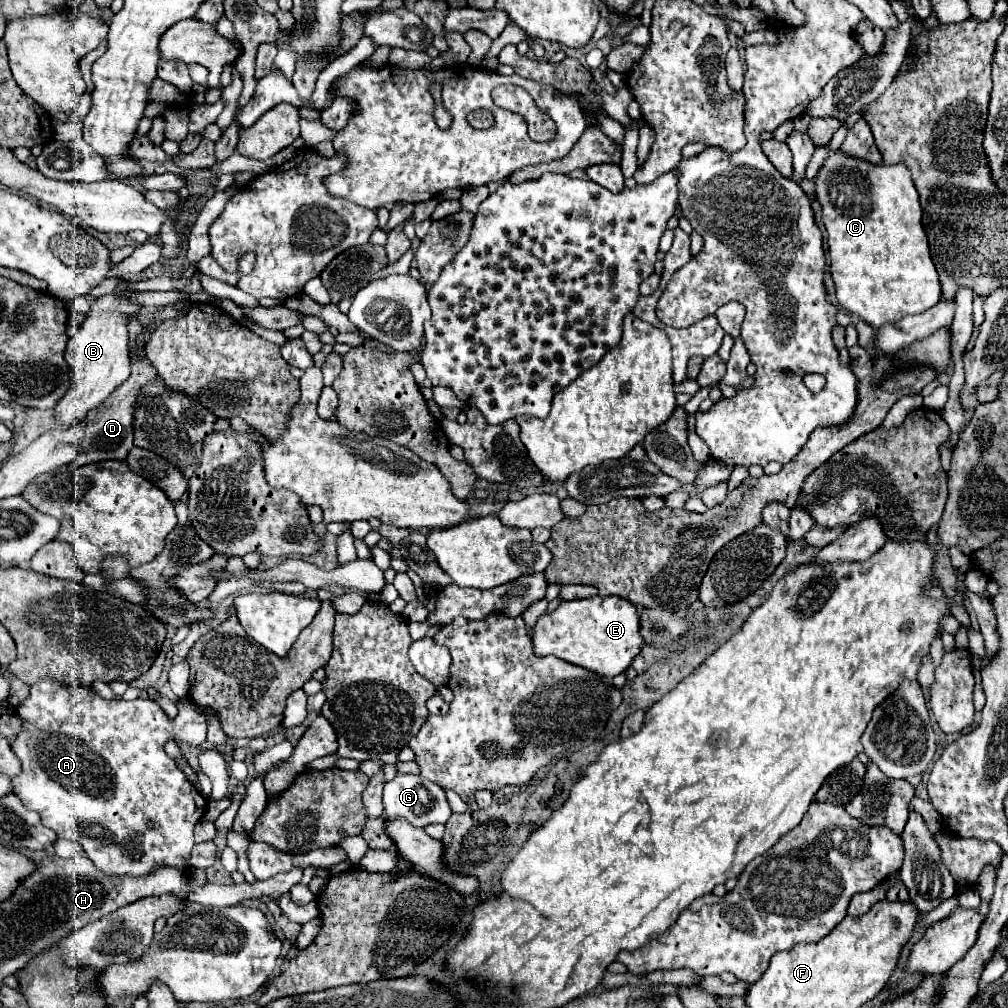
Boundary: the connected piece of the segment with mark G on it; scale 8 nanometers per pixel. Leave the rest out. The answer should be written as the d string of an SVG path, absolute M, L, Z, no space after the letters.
M396 775L392 781L384 785L384 809L388 819L404 819L412 827L428 827L432 823L446 823L452 815L450 805L446 801L446 793L436 783L428 783L418 775Z

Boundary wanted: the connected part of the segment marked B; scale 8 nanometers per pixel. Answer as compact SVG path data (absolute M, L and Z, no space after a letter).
M118 293L100 297L92 311L88 313L84 325L78 329L78 335L68 341L66 361L74 371L74 385L54 407L54 429L66 431L76 423L82 423L88 411L104 403L104 399L128 379L130 355L128 355L128 317L136 317L140 305L136 301L120 301Z

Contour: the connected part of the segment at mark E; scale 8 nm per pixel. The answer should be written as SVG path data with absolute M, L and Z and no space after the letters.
M600 595L564 601L558 605L556 611L544 613L534 627L532 639L536 655L556 655L568 663L590 669L602 677L616 677L624 673L644 645L638 609L626 599Z

